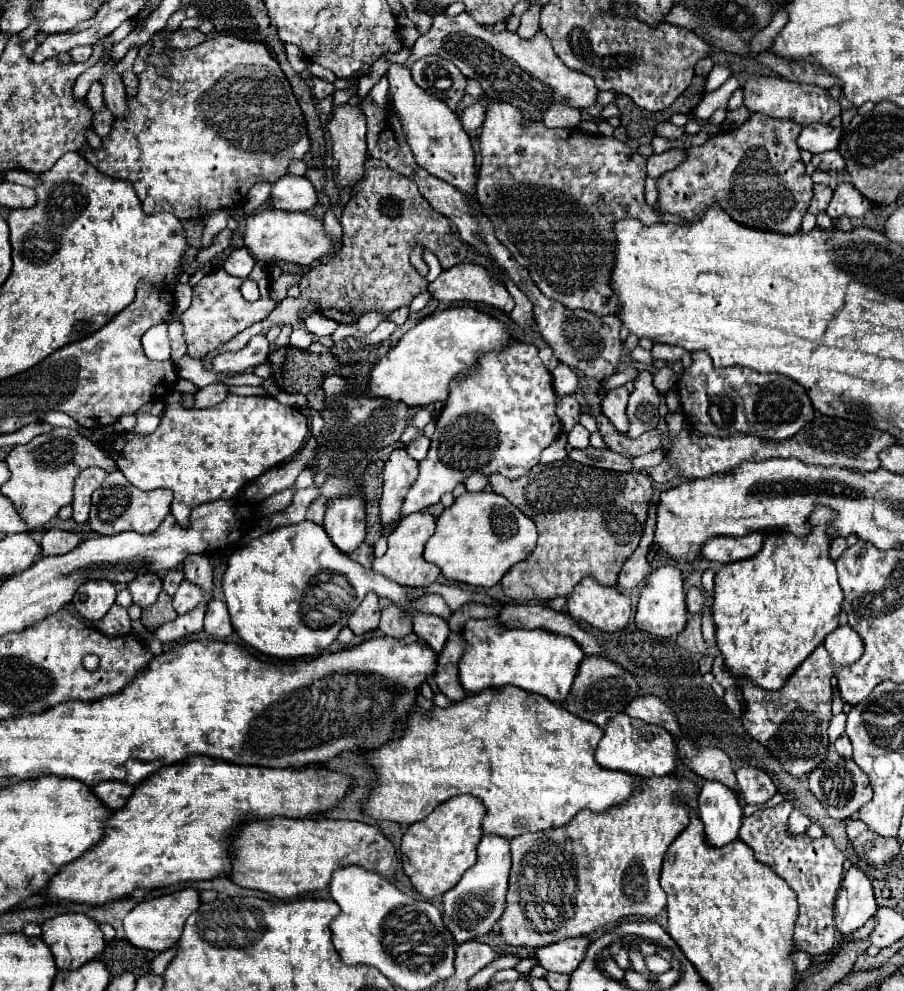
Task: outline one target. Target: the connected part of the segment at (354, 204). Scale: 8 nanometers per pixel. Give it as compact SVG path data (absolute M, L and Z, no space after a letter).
M368 158L366 176L358 182L354 196L344 206L342 212L342 242L344 246L330 258L330 262L312 268L300 282L302 298L286 298L276 310L262 322L240 332L232 342L208 352L202 358L206 370L212 368L212 360L226 350L242 350L248 340L256 334L270 330L272 326L284 326L298 322L298 312L310 302L318 302L320 312L326 318L336 320L338 324L352 324L366 312L392 312L400 306L408 306L414 296L426 290L428 282L424 276L412 268L408 256L416 242L430 246L434 256L440 260L440 266L452 268L464 262L468 246L452 232L446 216L434 212L430 204L418 192L418 186L404 174L392 170L382 160Z

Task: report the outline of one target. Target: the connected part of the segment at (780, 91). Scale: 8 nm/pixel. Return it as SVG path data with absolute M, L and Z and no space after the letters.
M750 76L742 90L744 90L744 106L750 112L766 112L768 116L774 116L774 118L796 120L802 126L808 126L814 122L830 124L830 120L840 114L838 100L834 100L826 88L820 88L816 84L790 82L782 78L770 78L770 76Z

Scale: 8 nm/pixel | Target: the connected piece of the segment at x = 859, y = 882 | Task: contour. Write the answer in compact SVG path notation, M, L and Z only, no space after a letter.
M848 868L834 904L834 924L842 936L862 928L876 914L874 890L866 874L858 868Z

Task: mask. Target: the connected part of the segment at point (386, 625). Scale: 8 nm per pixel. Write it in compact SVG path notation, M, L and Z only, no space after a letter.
M390 604L388 608L382 610L380 630L382 630L382 634L392 636L392 638L404 638L406 634L412 632L412 622L404 610Z

